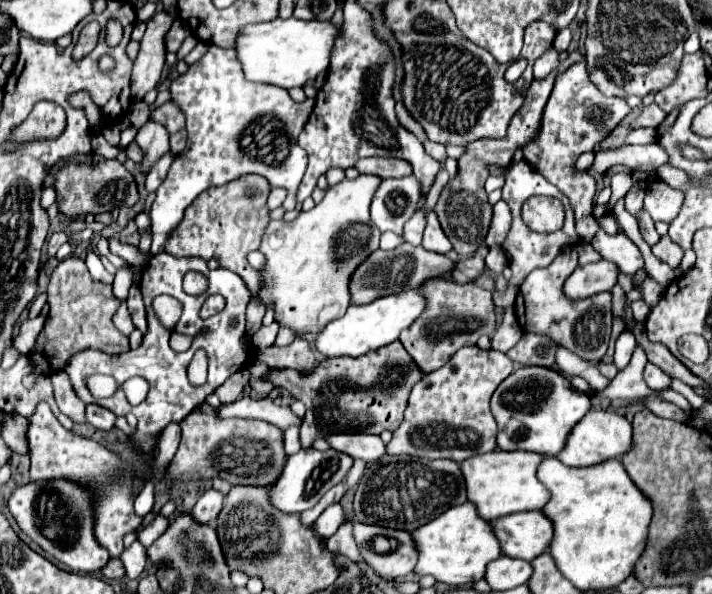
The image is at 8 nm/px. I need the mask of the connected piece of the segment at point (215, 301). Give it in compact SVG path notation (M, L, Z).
M212 294L205 300L205 319L218 314L224 308L224 298L218 294Z

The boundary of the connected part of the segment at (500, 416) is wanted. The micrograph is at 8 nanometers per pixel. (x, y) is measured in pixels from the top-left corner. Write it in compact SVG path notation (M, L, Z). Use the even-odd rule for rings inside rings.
M522 366L516 368L492 394L490 410L498 424L500 450L530 450L558 456L568 434L592 408L592 396L576 390L568 378L554 368Z

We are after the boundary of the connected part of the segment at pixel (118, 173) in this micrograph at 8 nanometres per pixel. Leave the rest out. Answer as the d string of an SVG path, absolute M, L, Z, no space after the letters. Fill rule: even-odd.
M102 160L98 166L68 164L54 178L54 190L58 194L60 212L74 218L78 214L102 214L114 208L134 206L140 200L134 176L118 160Z

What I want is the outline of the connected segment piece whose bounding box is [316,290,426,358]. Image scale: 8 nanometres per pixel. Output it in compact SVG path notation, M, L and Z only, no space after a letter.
M402 290L398 294L376 298L366 306L350 306L342 318L330 322L318 334L316 348L326 358L362 356L368 350L378 350L398 340L402 330L412 326L412 322L424 312L424 306L426 306L426 298L420 294L420 290Z

